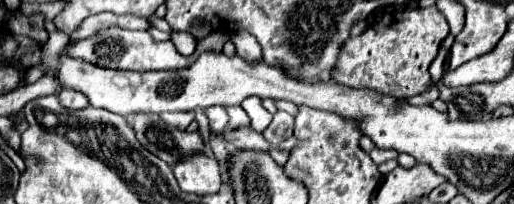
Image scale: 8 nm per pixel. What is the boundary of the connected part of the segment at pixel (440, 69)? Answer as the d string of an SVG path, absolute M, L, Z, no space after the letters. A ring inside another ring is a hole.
M440 47L440 49L438 49L436 59L434 59L434 61L432 61L432 65L430 65L430 75L432 75L434 83L442 77L442 73L444 73L444 69L446 69L446 57L448 57L448 51Z

